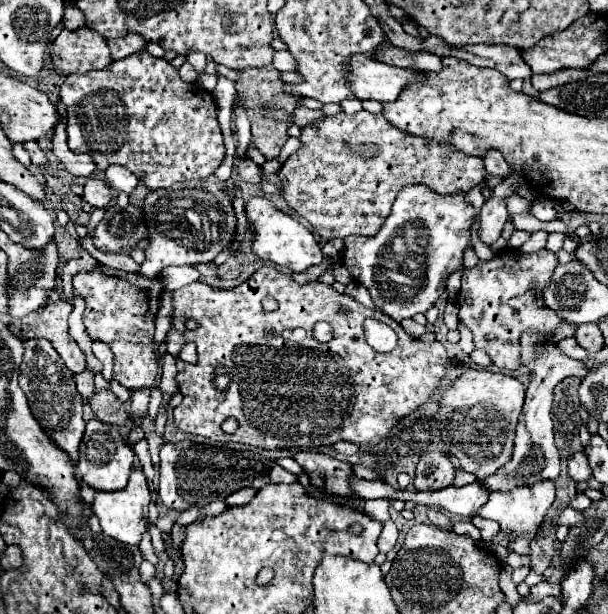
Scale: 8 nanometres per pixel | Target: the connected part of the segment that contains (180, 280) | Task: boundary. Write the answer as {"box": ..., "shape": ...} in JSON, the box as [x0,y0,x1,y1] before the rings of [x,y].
{"box":[162,266,200,290],"shape":[[[170,266],[162,270],[162,284],[166,290],[178,290],[200,280],[200,272],[192,266]]]}

